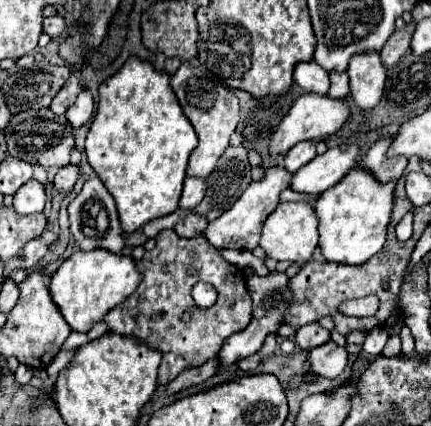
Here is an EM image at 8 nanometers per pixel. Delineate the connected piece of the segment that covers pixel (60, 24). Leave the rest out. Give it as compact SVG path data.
M51 16L43 20L43 32L49 34L51 38L59 38L65 30L65 18L63 16Z

